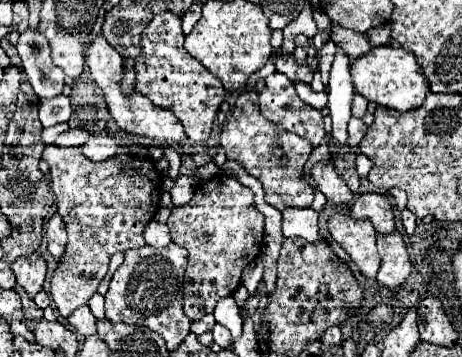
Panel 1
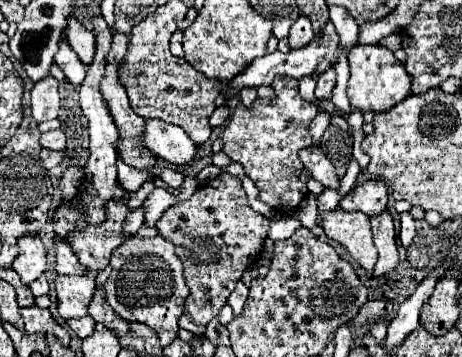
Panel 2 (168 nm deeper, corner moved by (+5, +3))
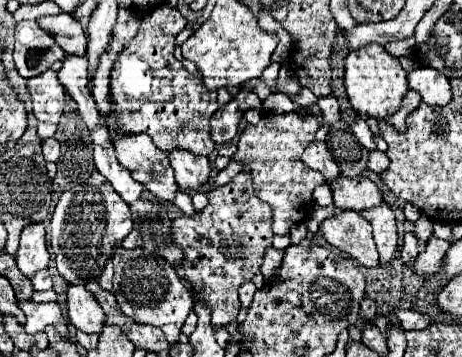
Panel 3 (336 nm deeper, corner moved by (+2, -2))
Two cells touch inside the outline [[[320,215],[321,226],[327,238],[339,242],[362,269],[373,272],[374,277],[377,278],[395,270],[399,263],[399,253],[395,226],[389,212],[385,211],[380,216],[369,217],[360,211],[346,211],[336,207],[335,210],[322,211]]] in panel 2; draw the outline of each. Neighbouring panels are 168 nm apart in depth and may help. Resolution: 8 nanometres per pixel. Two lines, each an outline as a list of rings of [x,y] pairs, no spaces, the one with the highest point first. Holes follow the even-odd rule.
[[[336,207],[335,210],[322,211],[320,215],[322,217],[321,226],[324,228],[327,238],[339,242],[362,269],[372,272],[378,253],[373,241],[370,217],[360,211],[346,211],[340,207]]]
[[[389,212],[380,216],[370,217],[371,232],[378,258],[373,269],[374,277],[380,278],[395,270],[398,261],[398,246],[396,245],[395,226]]]

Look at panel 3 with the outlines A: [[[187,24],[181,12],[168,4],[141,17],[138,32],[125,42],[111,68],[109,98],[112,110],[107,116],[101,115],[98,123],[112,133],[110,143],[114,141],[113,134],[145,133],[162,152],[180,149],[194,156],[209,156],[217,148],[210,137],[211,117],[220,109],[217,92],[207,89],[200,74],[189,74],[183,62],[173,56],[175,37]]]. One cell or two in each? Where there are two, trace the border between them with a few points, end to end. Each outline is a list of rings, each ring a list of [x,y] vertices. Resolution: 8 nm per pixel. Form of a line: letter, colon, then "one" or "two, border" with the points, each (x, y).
A: one

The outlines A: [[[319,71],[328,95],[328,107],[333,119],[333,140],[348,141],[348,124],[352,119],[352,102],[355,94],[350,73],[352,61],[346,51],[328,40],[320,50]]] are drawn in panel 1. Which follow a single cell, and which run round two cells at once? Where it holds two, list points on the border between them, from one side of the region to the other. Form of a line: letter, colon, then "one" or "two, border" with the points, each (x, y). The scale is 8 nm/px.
A: two, border (336, 44), (329, 70), (327, 87)

